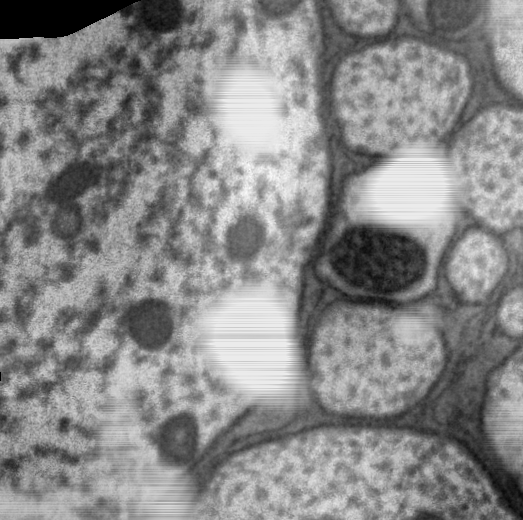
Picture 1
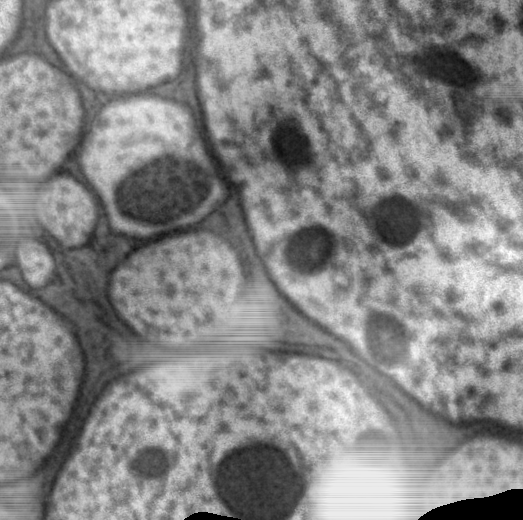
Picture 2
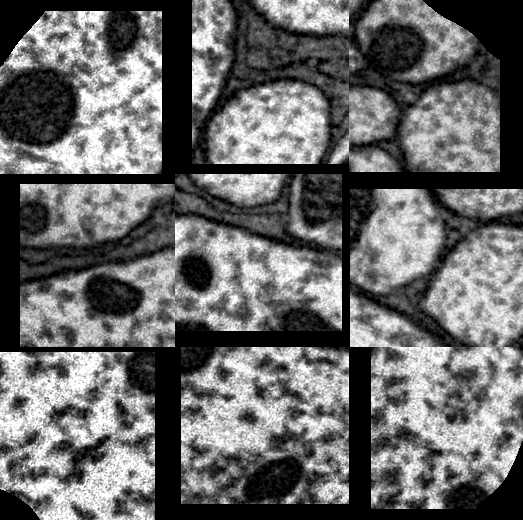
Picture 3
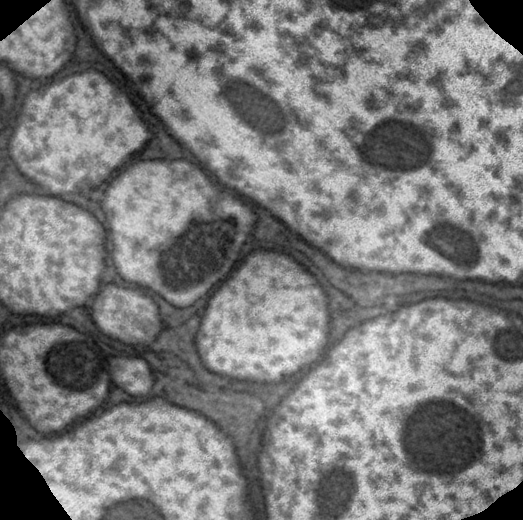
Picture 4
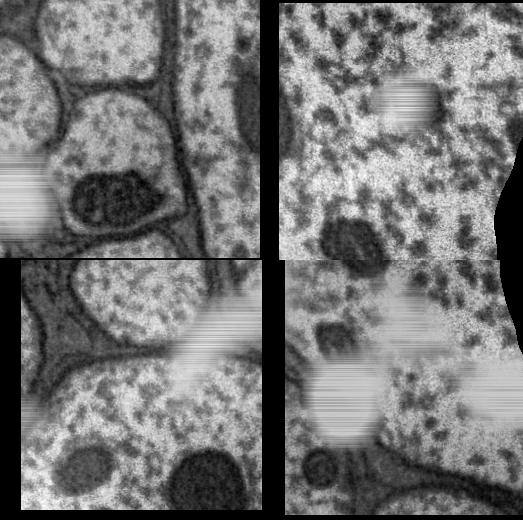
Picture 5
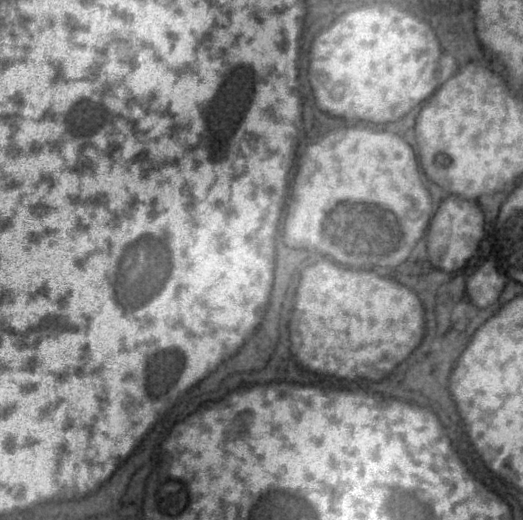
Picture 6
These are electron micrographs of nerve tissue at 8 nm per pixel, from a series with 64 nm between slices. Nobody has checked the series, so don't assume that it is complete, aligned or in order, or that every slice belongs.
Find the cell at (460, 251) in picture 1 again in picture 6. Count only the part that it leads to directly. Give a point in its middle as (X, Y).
(453, 236)

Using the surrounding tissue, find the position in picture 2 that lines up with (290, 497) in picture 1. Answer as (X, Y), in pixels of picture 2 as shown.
(284, 413)

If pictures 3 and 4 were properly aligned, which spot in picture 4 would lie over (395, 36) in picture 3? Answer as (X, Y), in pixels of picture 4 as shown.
(72, 375)

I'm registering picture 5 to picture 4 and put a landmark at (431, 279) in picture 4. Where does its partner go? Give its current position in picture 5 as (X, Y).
(304, 367)

